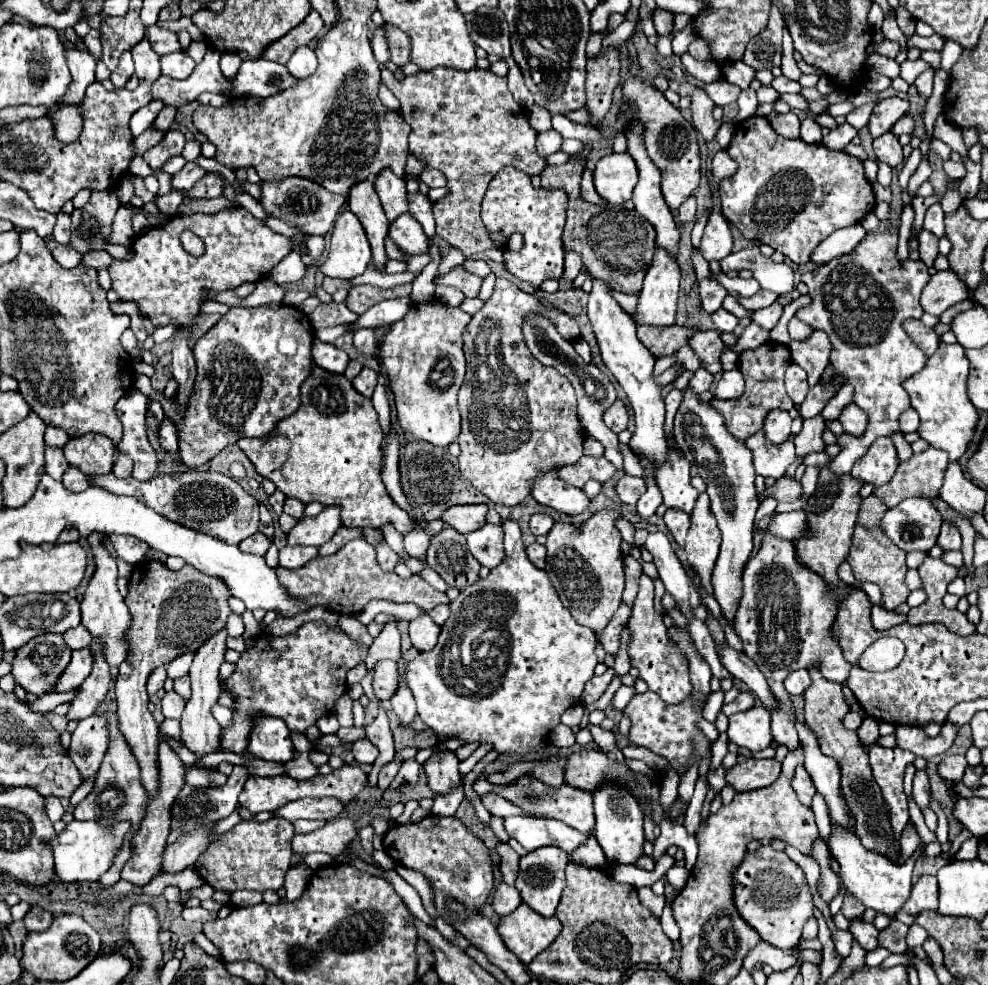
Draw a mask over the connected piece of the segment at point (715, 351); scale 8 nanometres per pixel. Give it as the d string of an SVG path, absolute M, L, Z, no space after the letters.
M700 330L694 338L688 340L688 344L696 350L696 354L702 360L702 366L710 372L710 374L718 374L722 370L720 364L720 354L724 350L724 342L720 340L718 332L706 332Z

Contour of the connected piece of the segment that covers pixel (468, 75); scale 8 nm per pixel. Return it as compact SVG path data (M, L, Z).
M434 68L434 70L426 70L426 72L420 72L420 74L414 74L414 76L406 76L404 82L398 82L398 80L392 76L392 72L386 70L386 72L382 72L382 82L386 82L386 86L390 88L390 92L400 100L402 116L404 116L404 120L406 120L406 122L410 124L410 128L412 128L412 132L410 132L410 152L412 152L414 156L418 156L420 160L428 162L430 168L438 168L440 172L444 172L446 178L448 178L450 194L444 196L442 200L434 202L436 234L438 234L440 238L444 238L446 242L450 242L452 246L456 246L458 250L462 250L462 254L464 254L466 258L470 258L470 256L474 256L474 254L482 254L482 252L488 250L488 248L498 248L498 246L490 240L490 234L486 232L486 228L484 228L484 224L482 224L482 220L480 220L480 204L482 204L482 198L484 198L484 194L486 194L486 188L488 188L490 180L492 180L492 178L498 174L498 170L502 170L504 166L514 166L514 168L526 172L528 176L540 174L540 172L546 168L546 160L544 160L542 156L538 156L536 146L534 146L534 142L536 142L536 130L534 130L534 128L530 126L530 122L528 122L528 112L512 98L512 94L510 94L510 90L508 90L508 86L506 86L506 78L498 78L498 76L492 74L490 70L480 70L480 68L472 68L472 70L466 70L466 72L462 72L462 70L458 70L458 68Z

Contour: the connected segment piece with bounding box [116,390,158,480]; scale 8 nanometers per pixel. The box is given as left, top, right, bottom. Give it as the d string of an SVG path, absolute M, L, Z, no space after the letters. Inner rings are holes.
M126 392L118 404L116 412L124 426L124 438L118 444L120 452L126 452L134 460L132 476L138 480L150 480L156 474L156 452L146 438L146 402L148 398L138 392Z

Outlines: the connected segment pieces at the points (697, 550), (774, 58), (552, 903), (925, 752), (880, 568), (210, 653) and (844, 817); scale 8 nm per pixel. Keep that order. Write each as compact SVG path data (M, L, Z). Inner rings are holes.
M700 494L698 504L694 506L694 512L692 512L692 526L686 534L684 550L688 554L688 564L702 578L704 590L708 594L714 594L710 576L718 558L718 548L720 548L720 530L716 526L714 514L710 512L708 496Z
M772 4L768 26L760 32L760 36L754 36L744 52L744 64L748 64L754 70L772 70L774 66L780 66L782 56L782 28L784 28L784 16L780 10Z
M554 846L538 848L538 850L526 854L524 858L520 858L520 872L516 878L516 888L522 896L522 902L526 902L540 916L546 916L546 918L554 916L556 906L560 902L560 894L566 886L566 880L564 880L566 864L568 864L566 852L560 848L554 848Z
M944 724L940 736L930 738L924 728L910 728L910 726L896 726L896 740L898 748L910 750L916 756L930 759L946 752L956 738L956 726Z
M868 496L864 498L862 506L860 506L860 512L858 512L858 524L856 524L856 530L854 530L854 538L852 538L852 548L850 548L850 554L848 554L848 562L852 566L852 572L856 576L856 580L864 582L874 582L880 586L882 590L882 606L884 610L894 610L898 608L900 604L906 602L910 590L904 582L906 578L906 552L902 552L880 528L880 522L882 522L882 512L886 512L886 504L882 500L878 500L876 496Z
M222 628L222 632L216 632L214 636L210 636L210 640L206 640L206 644L202 644L202 648L198 648L198 652L194 654L194 662L190 666L190 680L192 680L192 696L190 702L186 704L182 718L180 718L180 738L182 742L196 754L196 766L200 764L202 756L212 754L214 748L218 748L220 744L220 724L214 720L210 708L212 704L218 702L220 696L220 682L218 682L218 668L224 662L224 652L226 652L226 638L228 632L226 628Z
M794 718L794 724L796 724L798 736L800 736L800 744L804 748L804 768L810 774L816 790L824 796L832 824L840 826L840 828L854 828L852 818L846 812L844 798L840 794L840 768L838 768L838 764L820 752L816 736L808 730L808 726L804 722Z

